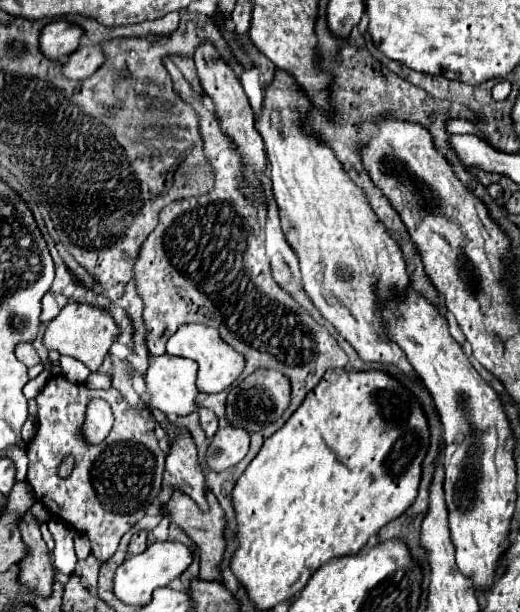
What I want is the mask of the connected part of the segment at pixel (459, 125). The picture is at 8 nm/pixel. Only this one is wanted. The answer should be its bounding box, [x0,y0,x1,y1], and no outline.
[446,119,490,144]

